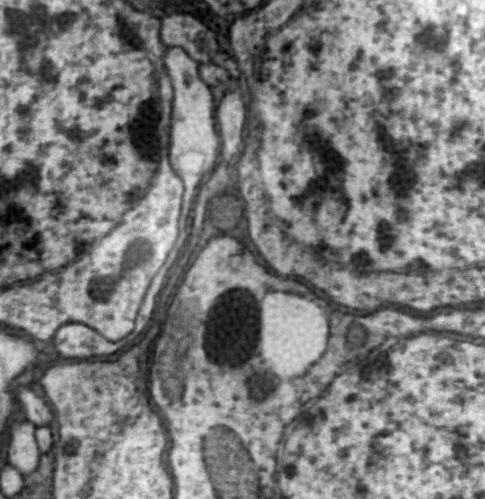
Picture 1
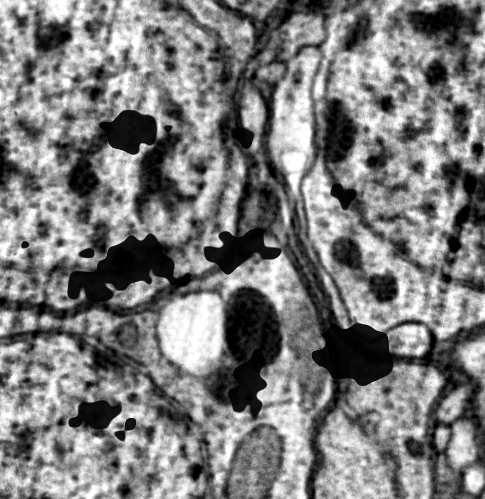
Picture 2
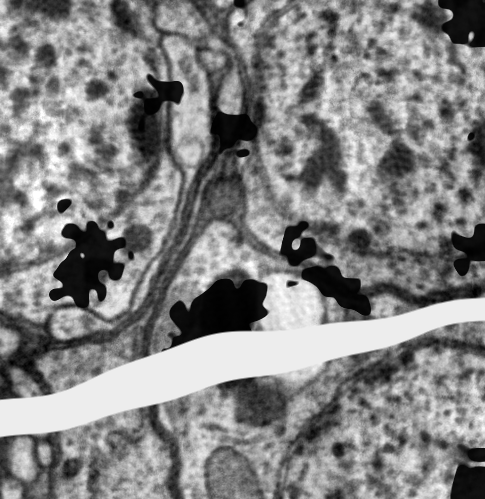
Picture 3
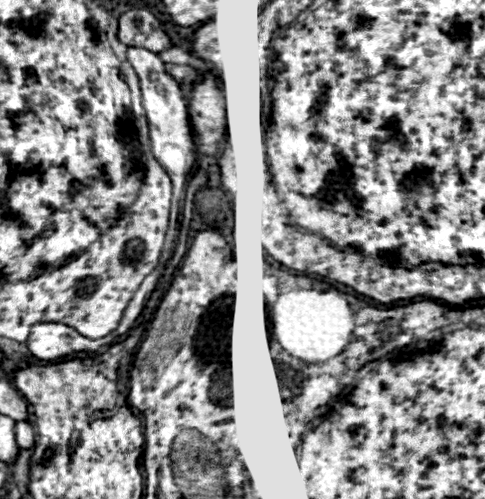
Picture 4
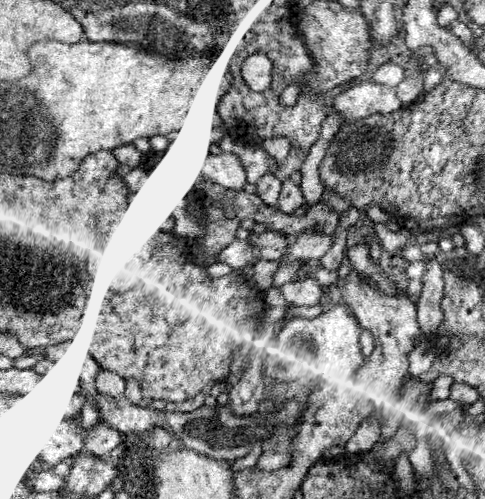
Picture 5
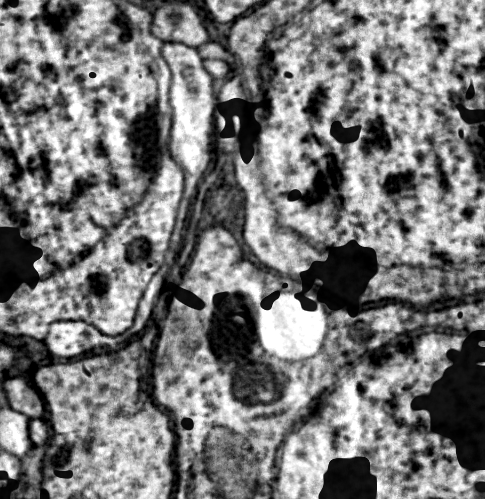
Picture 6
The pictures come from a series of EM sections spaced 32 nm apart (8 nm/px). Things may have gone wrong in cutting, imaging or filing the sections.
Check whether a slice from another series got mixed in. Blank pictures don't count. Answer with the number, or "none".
5

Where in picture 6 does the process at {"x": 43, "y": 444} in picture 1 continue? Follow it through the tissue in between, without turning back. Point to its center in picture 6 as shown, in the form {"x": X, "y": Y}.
{"x": 37, "y": 429}

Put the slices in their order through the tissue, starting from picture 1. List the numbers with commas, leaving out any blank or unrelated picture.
1, 2, 3, 4, 6

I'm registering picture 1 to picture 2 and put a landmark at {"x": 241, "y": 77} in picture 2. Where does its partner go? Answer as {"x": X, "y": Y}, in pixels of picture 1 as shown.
{"x": 243, "y": 77}

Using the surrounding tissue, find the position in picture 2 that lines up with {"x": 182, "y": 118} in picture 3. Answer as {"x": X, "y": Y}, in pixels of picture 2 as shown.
{"x": 301, "y": 125}

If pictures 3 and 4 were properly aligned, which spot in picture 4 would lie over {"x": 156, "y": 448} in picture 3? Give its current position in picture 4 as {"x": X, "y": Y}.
{"x": 126, "y": 427}

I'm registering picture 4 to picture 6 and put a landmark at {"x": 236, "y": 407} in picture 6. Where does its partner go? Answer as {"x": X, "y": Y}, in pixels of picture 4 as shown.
{"x": 209, "y": 410}

